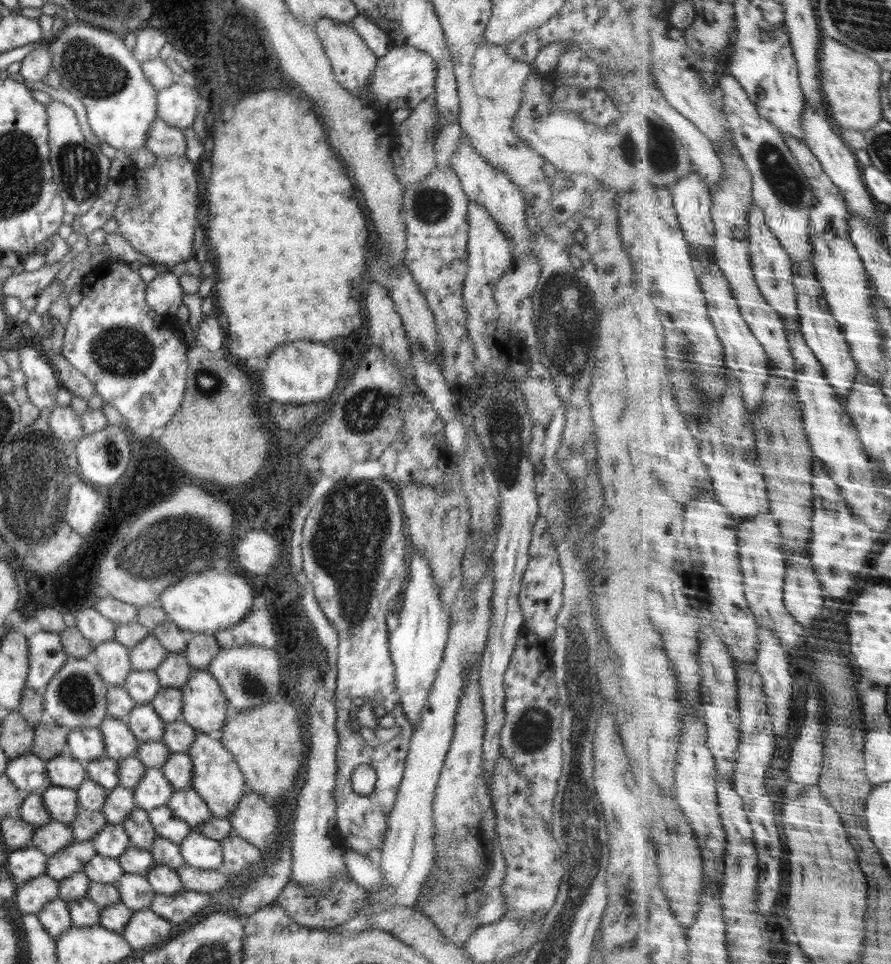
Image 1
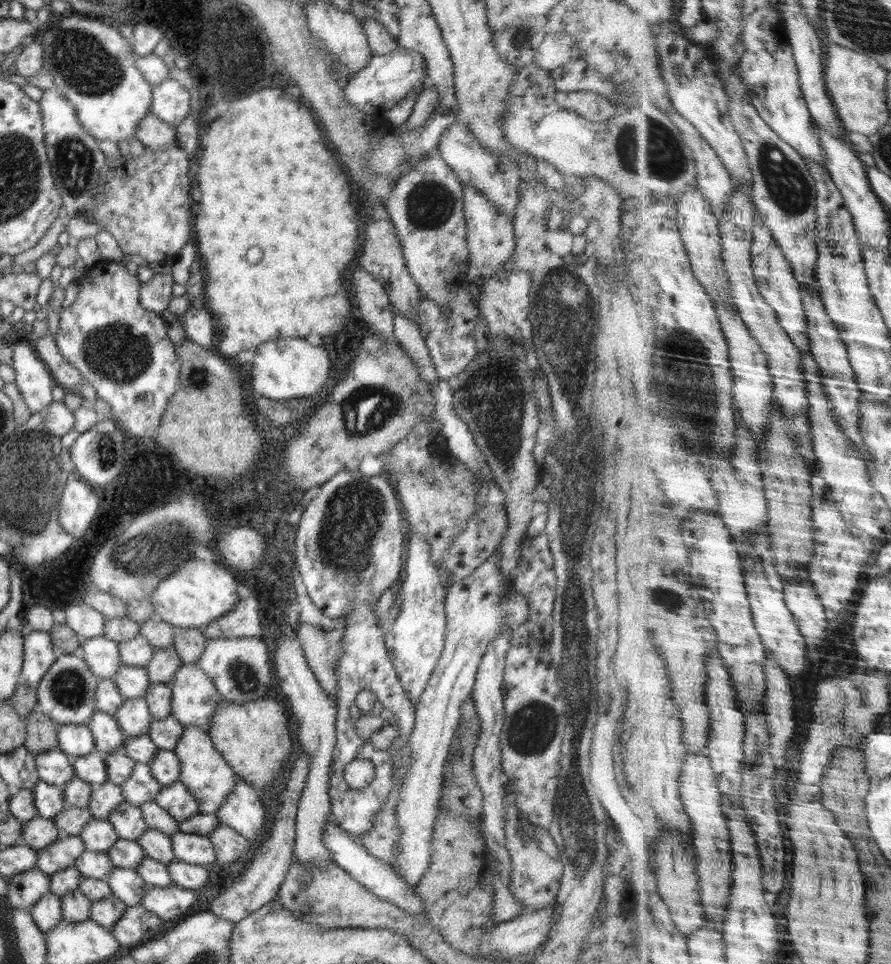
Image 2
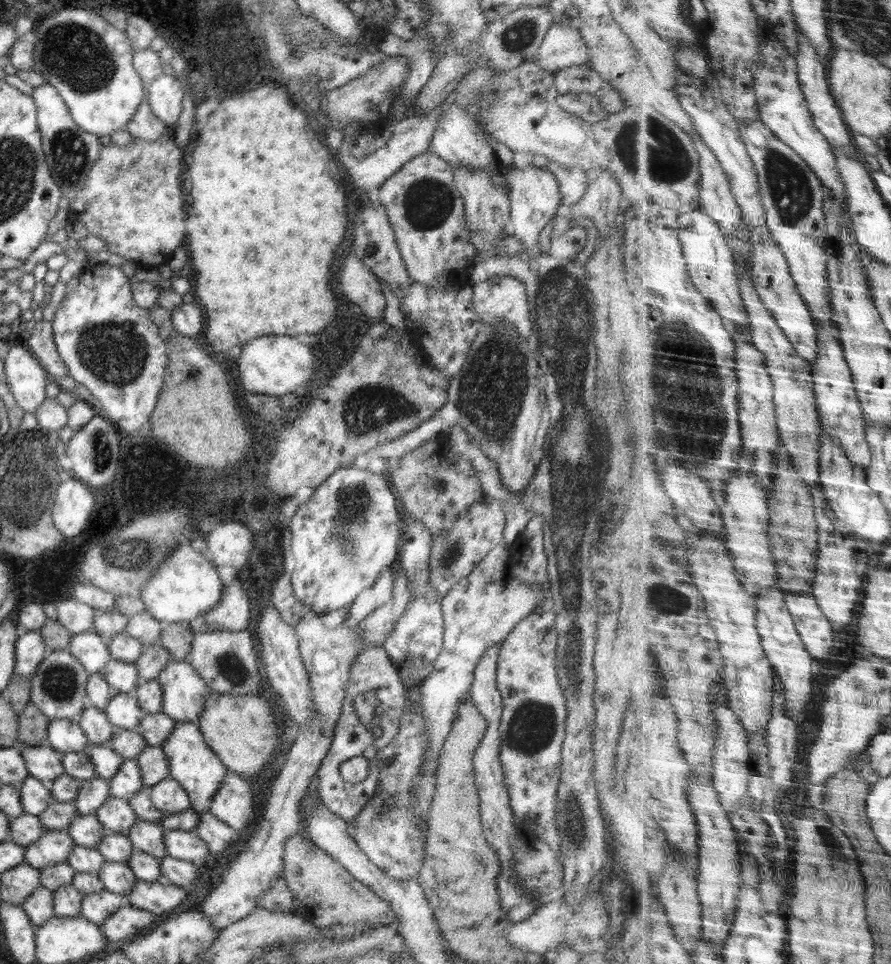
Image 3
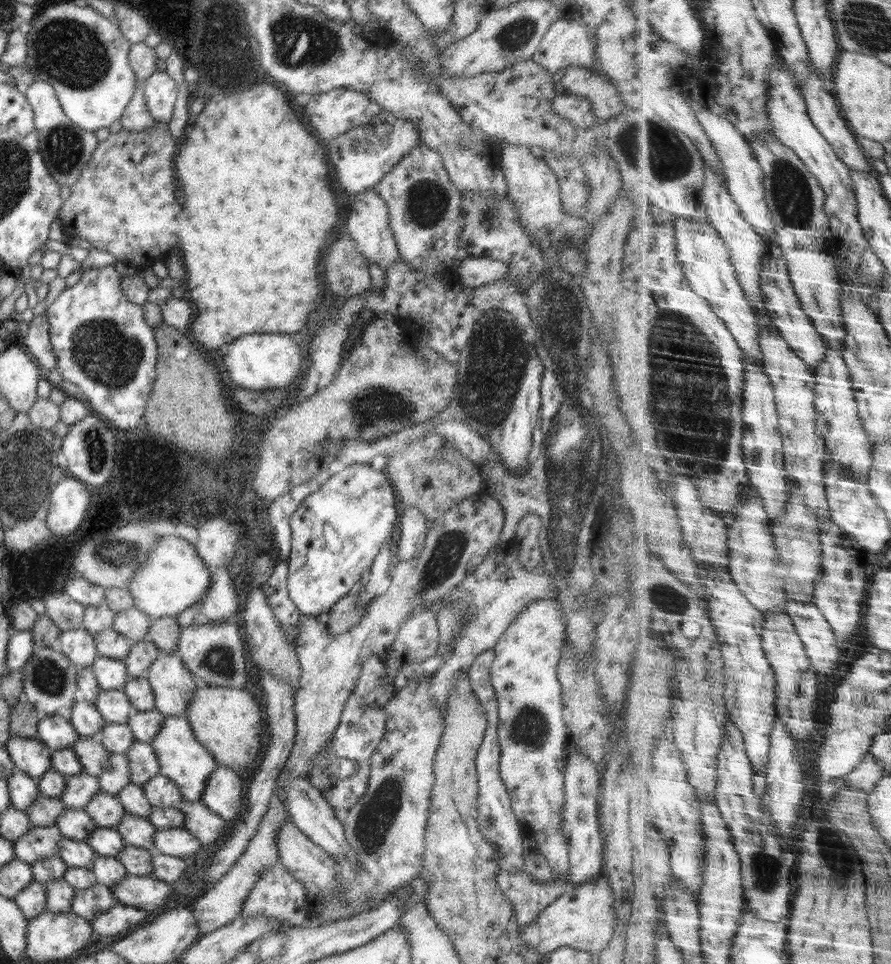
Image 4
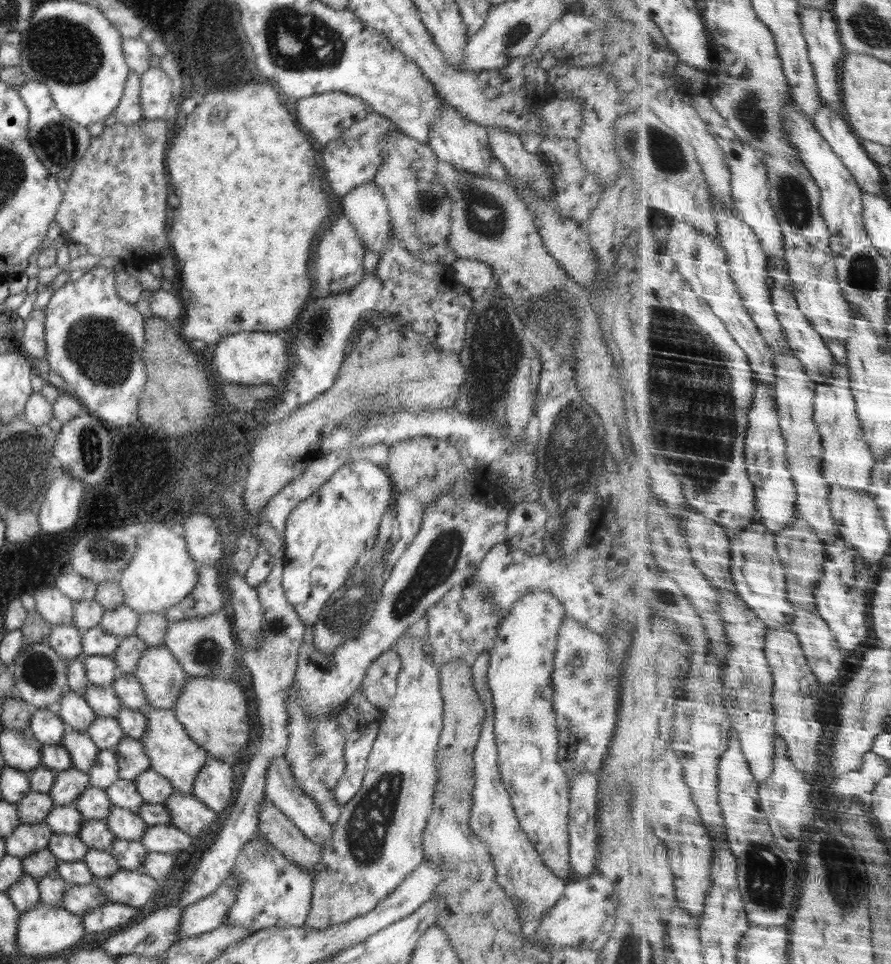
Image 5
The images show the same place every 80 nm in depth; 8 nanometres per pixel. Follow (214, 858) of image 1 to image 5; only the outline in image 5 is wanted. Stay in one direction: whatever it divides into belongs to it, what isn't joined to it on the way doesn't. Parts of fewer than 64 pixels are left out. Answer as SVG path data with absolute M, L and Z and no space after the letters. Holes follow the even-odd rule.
M171 824L150 826L145 831L141 843L150 851L157 853L170 853L177 855L187 851L192 844L192 836L178 830Z

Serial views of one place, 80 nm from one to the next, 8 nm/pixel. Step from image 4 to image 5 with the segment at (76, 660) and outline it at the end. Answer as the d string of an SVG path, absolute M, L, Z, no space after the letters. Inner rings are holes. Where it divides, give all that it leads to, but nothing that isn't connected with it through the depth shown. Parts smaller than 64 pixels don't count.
M53 625L47 636L47 644L66 660L86 658L81 643L82 631L72 625Z

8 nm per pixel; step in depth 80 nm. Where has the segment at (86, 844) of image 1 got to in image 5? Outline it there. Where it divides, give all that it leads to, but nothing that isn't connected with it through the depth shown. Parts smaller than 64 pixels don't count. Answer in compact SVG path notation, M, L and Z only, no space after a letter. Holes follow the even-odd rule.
M45 822L20 823L4 837L5 851L19 859L24 858L32 851L47 849L48 840L53 834L53 830Z

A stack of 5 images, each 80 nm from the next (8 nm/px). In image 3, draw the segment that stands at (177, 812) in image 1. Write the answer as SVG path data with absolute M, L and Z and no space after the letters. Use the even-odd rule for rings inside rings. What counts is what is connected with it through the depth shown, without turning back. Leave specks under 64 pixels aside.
M166 777L149 788L148 793L153 805L163 813L184 812L191 808L188 793L179 782Z

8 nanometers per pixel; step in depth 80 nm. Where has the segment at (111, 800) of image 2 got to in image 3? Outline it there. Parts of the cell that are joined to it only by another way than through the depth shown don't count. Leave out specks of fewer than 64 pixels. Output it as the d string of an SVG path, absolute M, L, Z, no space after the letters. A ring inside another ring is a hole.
M94 777L81 780L74 806L84 815L96 816L100 805L111 796L109 781Z

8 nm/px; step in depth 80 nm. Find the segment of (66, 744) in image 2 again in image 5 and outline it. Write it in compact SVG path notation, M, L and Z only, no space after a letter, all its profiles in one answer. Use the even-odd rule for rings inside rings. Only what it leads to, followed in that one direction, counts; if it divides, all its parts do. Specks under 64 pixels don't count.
M53 708L31 712L28 732L44 745L60 745L64 722Z

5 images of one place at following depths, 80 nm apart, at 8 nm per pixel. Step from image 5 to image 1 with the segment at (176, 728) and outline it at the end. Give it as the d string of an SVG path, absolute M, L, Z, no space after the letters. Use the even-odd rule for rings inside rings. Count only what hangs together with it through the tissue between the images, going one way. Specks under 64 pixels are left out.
M196 731L194 742L187 750L187 755L193 764L193 779L191 787L208 805L210 812L216 818L228 818L231 810L239 803L242 795L250 791L243 772L238 768L232 753L214 736Z

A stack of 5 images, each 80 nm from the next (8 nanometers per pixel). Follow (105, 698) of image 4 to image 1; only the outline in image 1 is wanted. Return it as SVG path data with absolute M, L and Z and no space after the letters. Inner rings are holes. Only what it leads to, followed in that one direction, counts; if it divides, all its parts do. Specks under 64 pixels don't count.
M136 703L123 720L140 741L161 741L166 722L156 714L151 703Z

